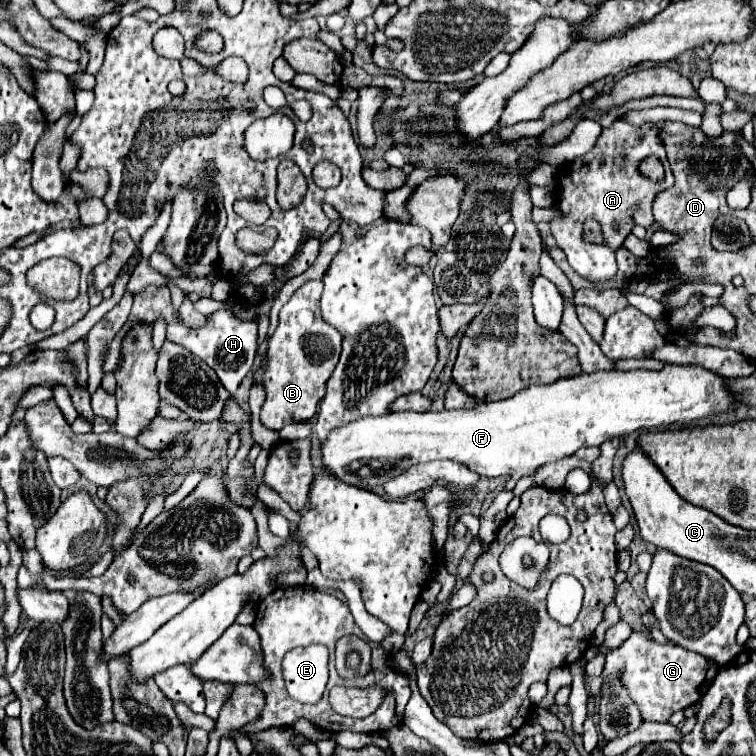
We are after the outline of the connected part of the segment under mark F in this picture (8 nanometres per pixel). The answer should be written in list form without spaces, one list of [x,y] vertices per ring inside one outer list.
[[[664,366],[662,370],[654,372],[654,370],[628,370],[628,372],[622,372],[622,370],[612,370],[612,372],[594,372],[594,374],[580,374],[580,376],[574,376],[574,378],[562,378],[554,384],[548,384],[548,386],[528,386],[524,390],[520,390],[518,394],[514,394],[512,398],[506,398],[506,400],[498,400],[498,402],[486,402],[486,404],[480,404],[476,408],[470,408],[470,410],[442,410],[442,412],[412,412],[412,410],[402,410],[402,412],[388,412],[384,416],[366,416],[366,418],[360,418],[352,424],[344,424],[336,430],[332,430],[328,434],[328,438],[324,440],[322,448],[320,448],[320,462],[322,466],[332,472],[332,476],[336,476],[338,480],[346,482],[346,484],[352,484],[352,486],[358,486],[358,488],[374,488],[374,486],[382,486],[386,480],[402,474],[404,470],[408,470],[410,466],[414,464],[422,464],[422,462],[432,462],[432,460],[456,460],[460,464],[464,464],[468,470],[476,472],[478,476],[488,476],[488,478],[496,478],[496,476],[508,476],[510,481],[507,482],[504,490],[512,490],[512,486],[522,478],[522,476],[532,476],[540,466],[548,464],[548,462],[556,462],[564,456],[570,456],[574,454],[578,448],[582,446],[600,446],[604,440],[610,440],[610,438],[616,438],[616,436],[624,436],[624,434],[630,434],[634,430],[644,430],[644,428],[656,428],[656,426],[664,426],[664,424],[674,424],[674,422],[682,422],[682,424],[688,424],[692,420],[698,420],[702,416],[712,416],[712,414],[718,414],[718,412],[726,412],[730,402],[734,402],[734,398],[730,396],[730,392],[726,390],[726,384],[724,384],[724,378],[706,370],[706,368],[700,368],[700,366]]]

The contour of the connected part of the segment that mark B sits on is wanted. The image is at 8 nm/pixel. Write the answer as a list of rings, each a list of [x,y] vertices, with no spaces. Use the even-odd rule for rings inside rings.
[[[312,280],[292,294],[292,298],[282,306],[280,324],[270,338],[268,368],[264,372],[256,370],[256,378],[262,378],[266,388],[266,402],[260,412],[260,422],[270,430],[310,420],[324,398],[326,382],[338,364],[342,336],[336,328],[324,322],[318,306],[320,294],[322,280]]]

